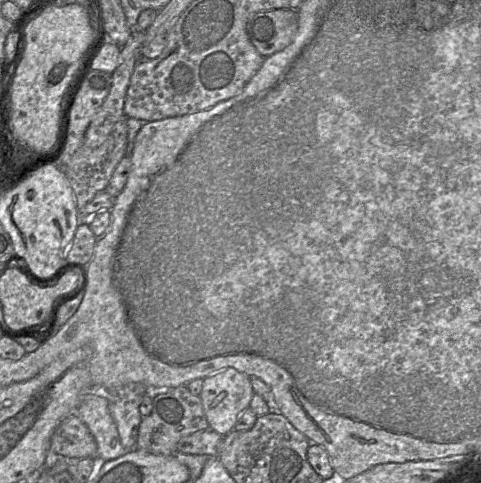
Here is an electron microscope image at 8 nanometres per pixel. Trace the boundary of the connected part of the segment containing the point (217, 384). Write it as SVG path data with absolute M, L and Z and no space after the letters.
M234 368L206 377L199 396L209 428L221 436L231 432L254 393L250 377Z

